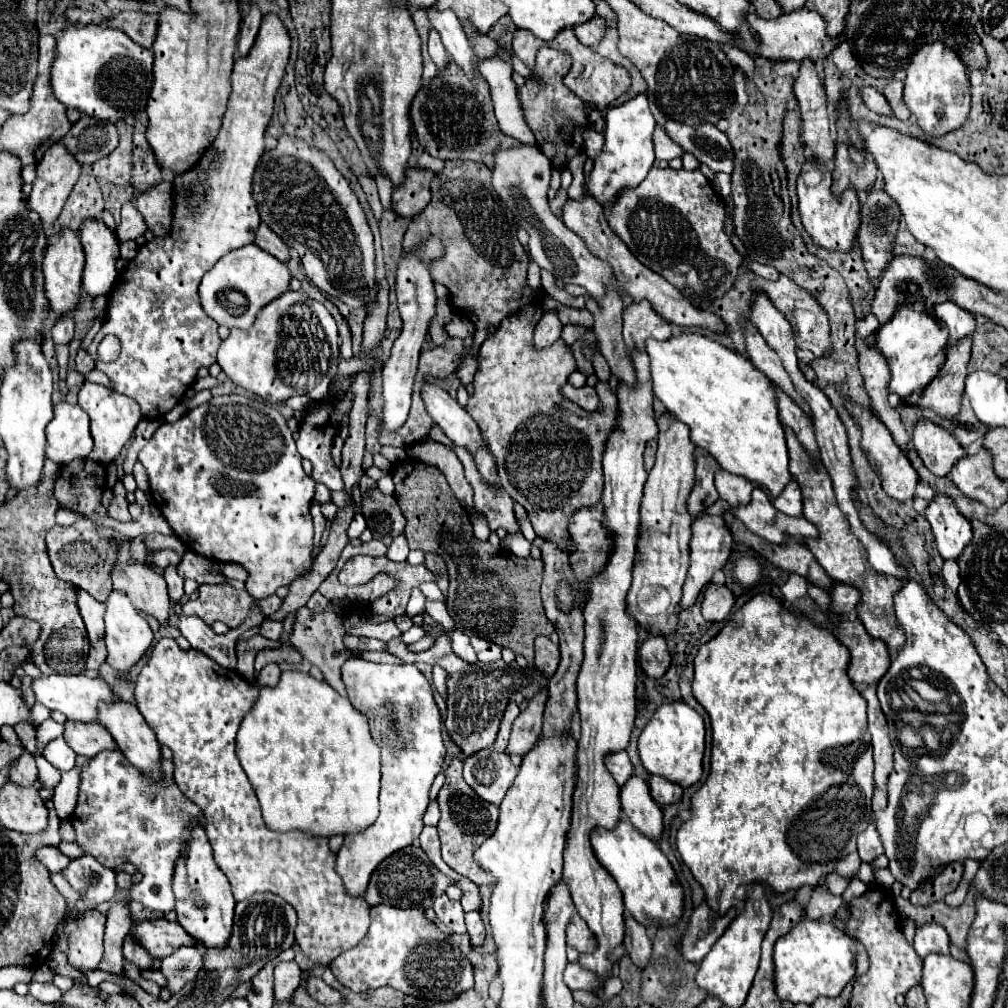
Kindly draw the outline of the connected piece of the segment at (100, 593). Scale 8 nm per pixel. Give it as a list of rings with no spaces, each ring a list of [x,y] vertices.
[[[79,519],[77,523],[69,527],[55,525],[47,531],[47,553],[51,559],[51,565],[55,569],[55,575],[61,581],[73,583],[75,587],[87,591],[97,601],[105,601],[111,585],[111,563],[115,563],[115,543],[109,539],[103,539],[95,535],[95,529],[85,519]]]

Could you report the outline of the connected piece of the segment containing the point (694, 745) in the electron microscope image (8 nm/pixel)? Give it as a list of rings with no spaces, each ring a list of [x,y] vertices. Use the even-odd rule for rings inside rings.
[[[685,701],[663,703],[645,723],[639,735],[639,757],[643,767],[651,775],[663,775],[683,787],[689,787],[701,777],[701,763],[705,751],[705,723],[703,717],[693,711]]]

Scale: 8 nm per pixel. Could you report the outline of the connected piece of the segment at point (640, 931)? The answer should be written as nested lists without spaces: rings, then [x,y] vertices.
[[[631,915],[625,917],[625,941],[623,941],[627,953],[631,955],[633,963],[643,969],[651,957],[651,941],[645,933],[645,925],[635,921]]]

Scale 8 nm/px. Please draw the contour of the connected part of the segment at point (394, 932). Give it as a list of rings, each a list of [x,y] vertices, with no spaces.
[[[371,907],[371,925],[367,935],[351,949],[343,951],[329,967],[333,975],[351,991],[365,993],[389,985],[405,995],[427,997],[437,1001],[453,999],[455,993],[473,987],[473,967],[457,947],[457,957],[445,957],[443,933],[423,919],[423,909]]]

